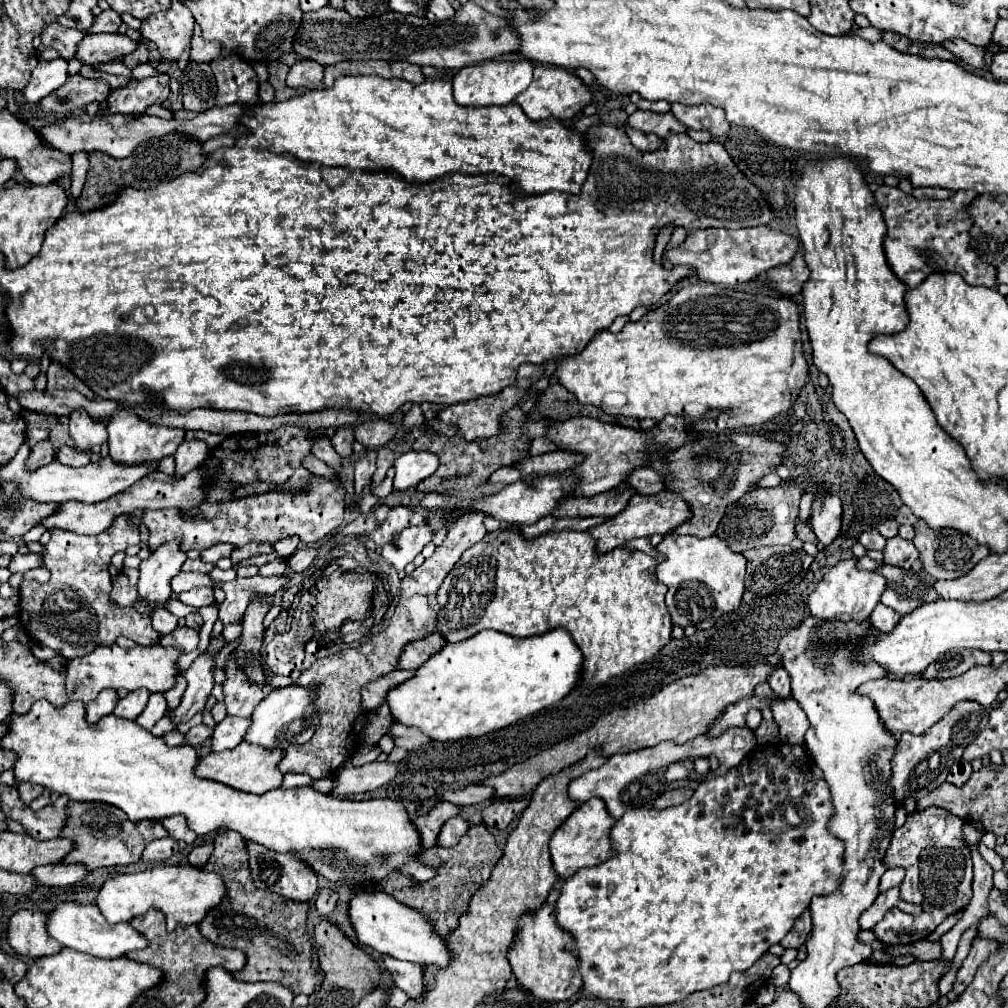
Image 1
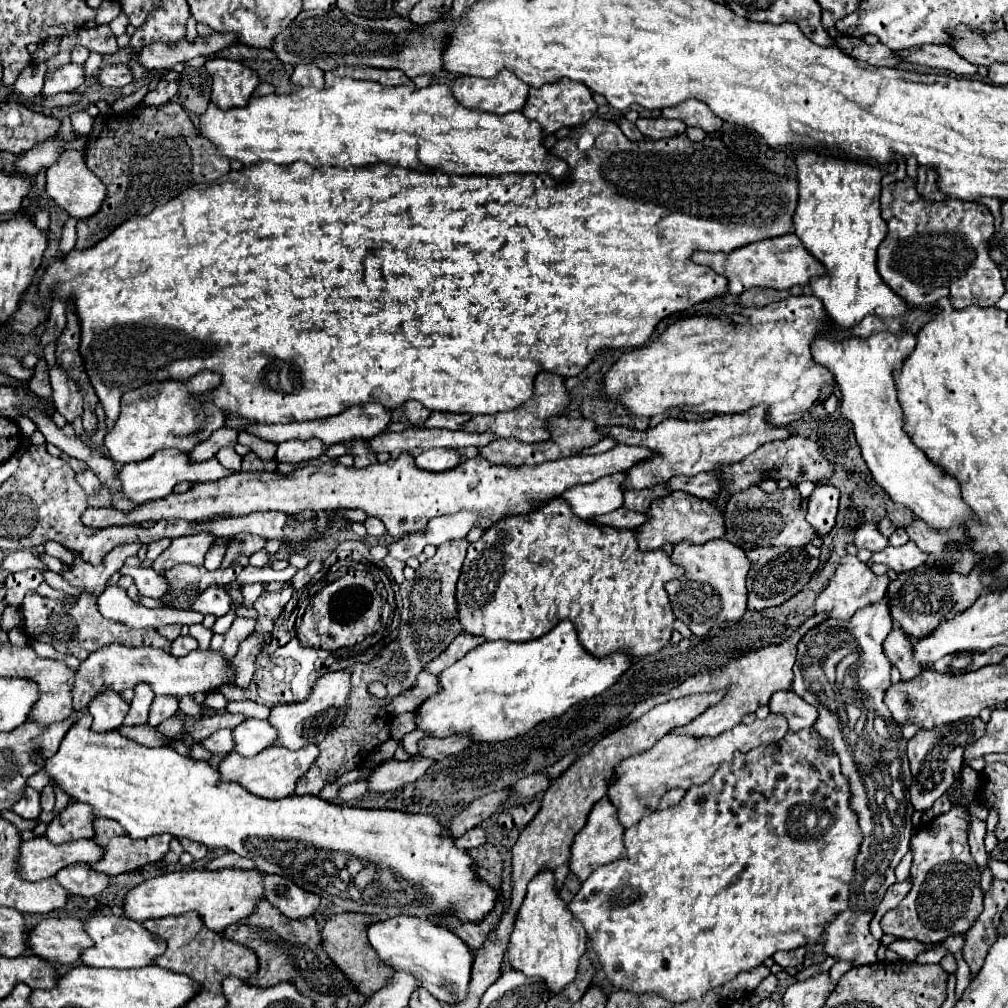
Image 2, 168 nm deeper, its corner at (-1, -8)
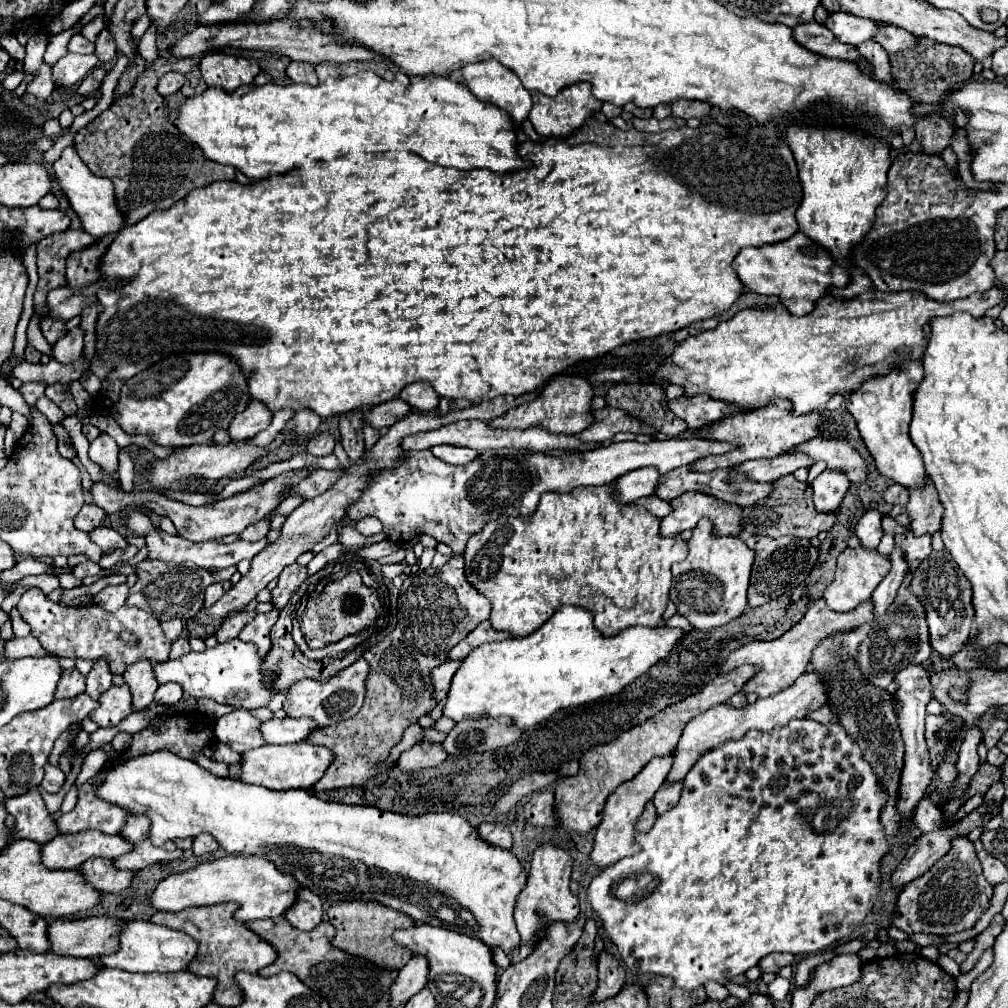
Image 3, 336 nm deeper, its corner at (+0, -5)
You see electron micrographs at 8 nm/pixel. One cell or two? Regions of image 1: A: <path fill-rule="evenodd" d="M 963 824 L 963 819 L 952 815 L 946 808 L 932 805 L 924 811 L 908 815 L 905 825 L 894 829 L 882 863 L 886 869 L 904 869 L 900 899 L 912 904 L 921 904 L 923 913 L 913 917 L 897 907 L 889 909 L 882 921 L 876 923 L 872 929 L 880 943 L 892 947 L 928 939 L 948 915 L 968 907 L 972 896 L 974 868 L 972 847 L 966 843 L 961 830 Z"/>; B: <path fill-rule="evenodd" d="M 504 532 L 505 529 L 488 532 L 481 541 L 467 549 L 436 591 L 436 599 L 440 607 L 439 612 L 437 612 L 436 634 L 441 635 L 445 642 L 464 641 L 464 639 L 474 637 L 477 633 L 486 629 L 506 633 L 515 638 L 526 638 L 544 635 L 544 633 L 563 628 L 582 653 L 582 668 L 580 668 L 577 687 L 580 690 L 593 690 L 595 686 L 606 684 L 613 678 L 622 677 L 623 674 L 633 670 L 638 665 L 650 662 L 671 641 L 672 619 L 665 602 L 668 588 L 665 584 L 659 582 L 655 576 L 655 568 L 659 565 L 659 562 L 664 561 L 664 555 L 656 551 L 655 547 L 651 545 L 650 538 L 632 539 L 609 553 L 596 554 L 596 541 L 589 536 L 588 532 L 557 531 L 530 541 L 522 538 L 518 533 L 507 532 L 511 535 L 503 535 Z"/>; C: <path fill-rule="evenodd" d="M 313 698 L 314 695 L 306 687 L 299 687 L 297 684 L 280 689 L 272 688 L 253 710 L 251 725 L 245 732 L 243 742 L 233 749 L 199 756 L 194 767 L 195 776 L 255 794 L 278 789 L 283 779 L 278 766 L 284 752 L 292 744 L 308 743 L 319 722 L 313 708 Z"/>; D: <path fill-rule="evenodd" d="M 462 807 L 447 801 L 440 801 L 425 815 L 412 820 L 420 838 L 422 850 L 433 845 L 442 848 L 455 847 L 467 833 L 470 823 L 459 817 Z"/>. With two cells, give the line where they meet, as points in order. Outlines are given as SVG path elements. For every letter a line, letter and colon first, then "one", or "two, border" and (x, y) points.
A: one
B: one
C: two, border (244, 739), (246, 742), (266, 748), (278, 748), (283, 752)
D: two, border (458, 816), (451, 816), (439, 828), (435, 839), (436, 844)

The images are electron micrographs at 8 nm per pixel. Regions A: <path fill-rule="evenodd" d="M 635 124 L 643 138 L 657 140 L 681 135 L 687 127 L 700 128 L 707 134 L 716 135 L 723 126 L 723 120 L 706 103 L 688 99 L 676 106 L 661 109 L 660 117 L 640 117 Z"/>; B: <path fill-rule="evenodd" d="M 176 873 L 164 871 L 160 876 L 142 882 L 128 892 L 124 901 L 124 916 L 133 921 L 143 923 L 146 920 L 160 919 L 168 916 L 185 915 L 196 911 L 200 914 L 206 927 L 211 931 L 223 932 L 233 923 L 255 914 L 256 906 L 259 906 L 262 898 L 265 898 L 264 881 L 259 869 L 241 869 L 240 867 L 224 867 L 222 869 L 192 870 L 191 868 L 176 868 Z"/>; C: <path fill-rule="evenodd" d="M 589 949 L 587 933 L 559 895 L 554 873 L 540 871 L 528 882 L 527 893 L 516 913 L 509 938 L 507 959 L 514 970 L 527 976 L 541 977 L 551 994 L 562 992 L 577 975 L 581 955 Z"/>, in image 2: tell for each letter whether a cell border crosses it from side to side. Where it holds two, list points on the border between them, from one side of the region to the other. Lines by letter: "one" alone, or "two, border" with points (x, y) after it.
A: two, border (661, 116), (681, 120), (687, 126)
B: one
C: one

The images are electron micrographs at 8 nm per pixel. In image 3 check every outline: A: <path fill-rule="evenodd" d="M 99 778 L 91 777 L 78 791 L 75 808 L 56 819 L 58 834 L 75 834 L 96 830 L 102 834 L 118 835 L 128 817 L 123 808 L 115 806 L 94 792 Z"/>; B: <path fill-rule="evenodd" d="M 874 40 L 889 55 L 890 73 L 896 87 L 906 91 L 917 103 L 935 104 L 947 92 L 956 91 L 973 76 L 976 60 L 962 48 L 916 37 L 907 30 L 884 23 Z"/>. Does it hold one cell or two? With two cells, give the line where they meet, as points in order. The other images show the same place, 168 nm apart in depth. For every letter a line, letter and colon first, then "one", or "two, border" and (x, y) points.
A: one
B: two, border (918, 37), (918, 45), (916, 47), (896, 51), (889, 56)

